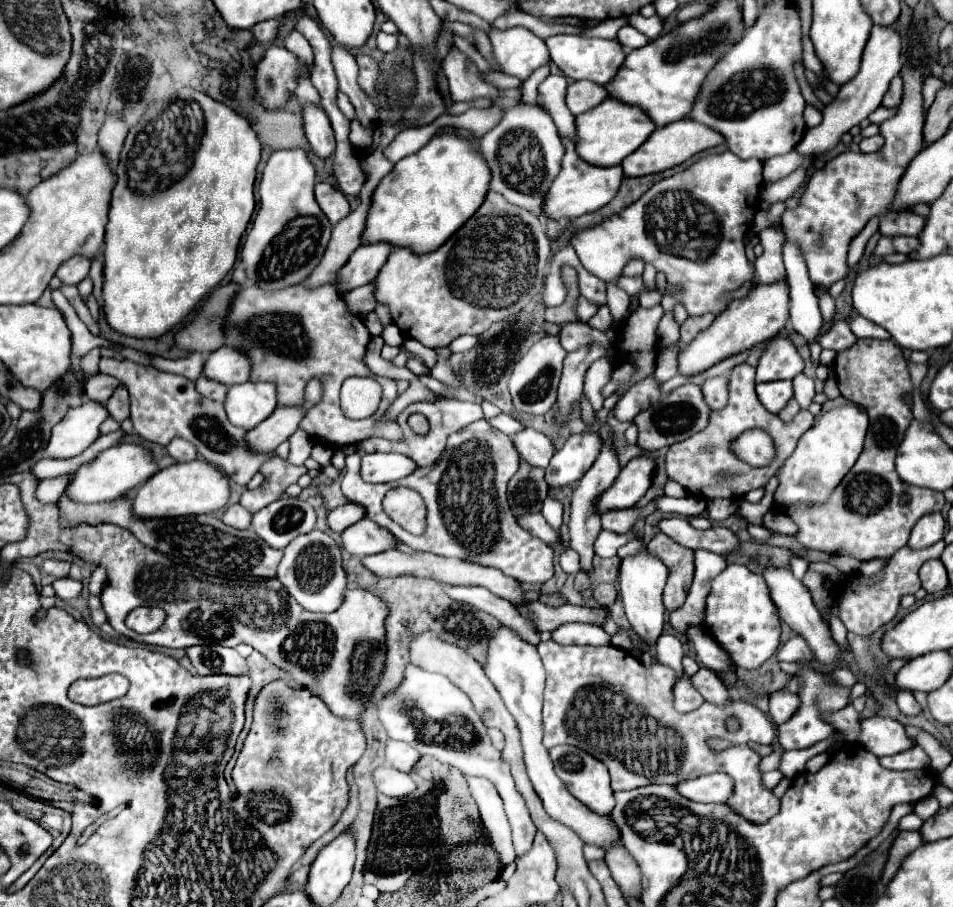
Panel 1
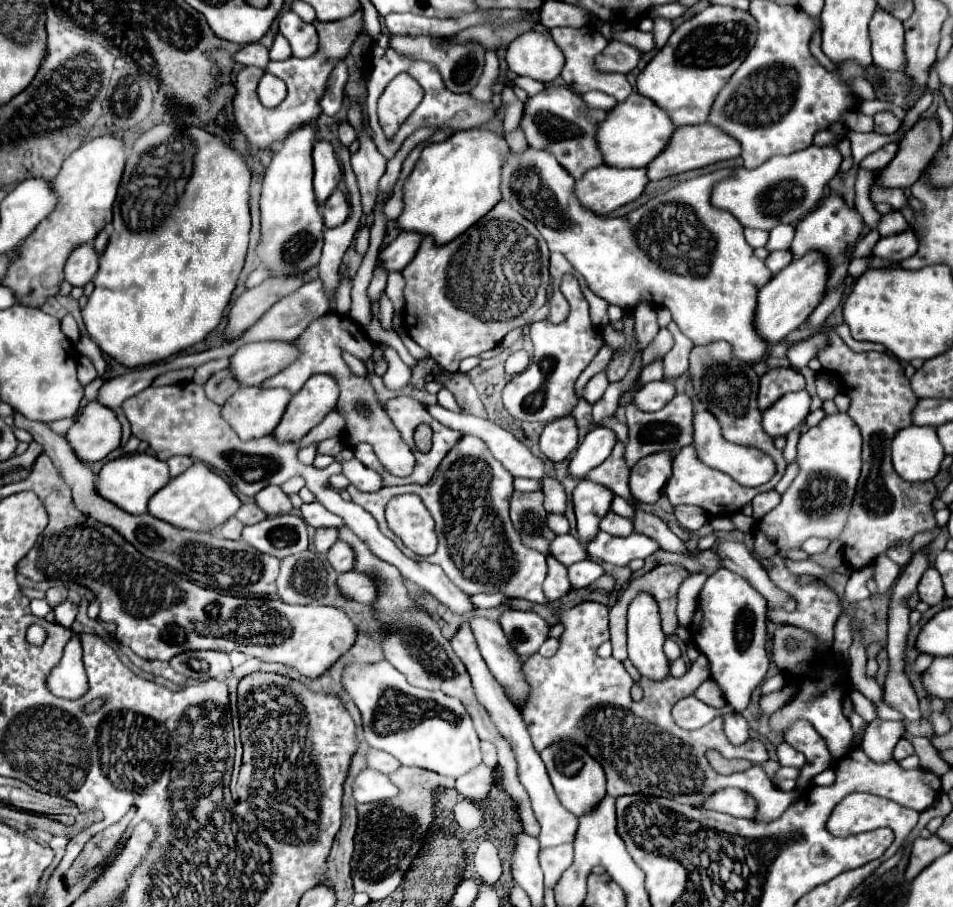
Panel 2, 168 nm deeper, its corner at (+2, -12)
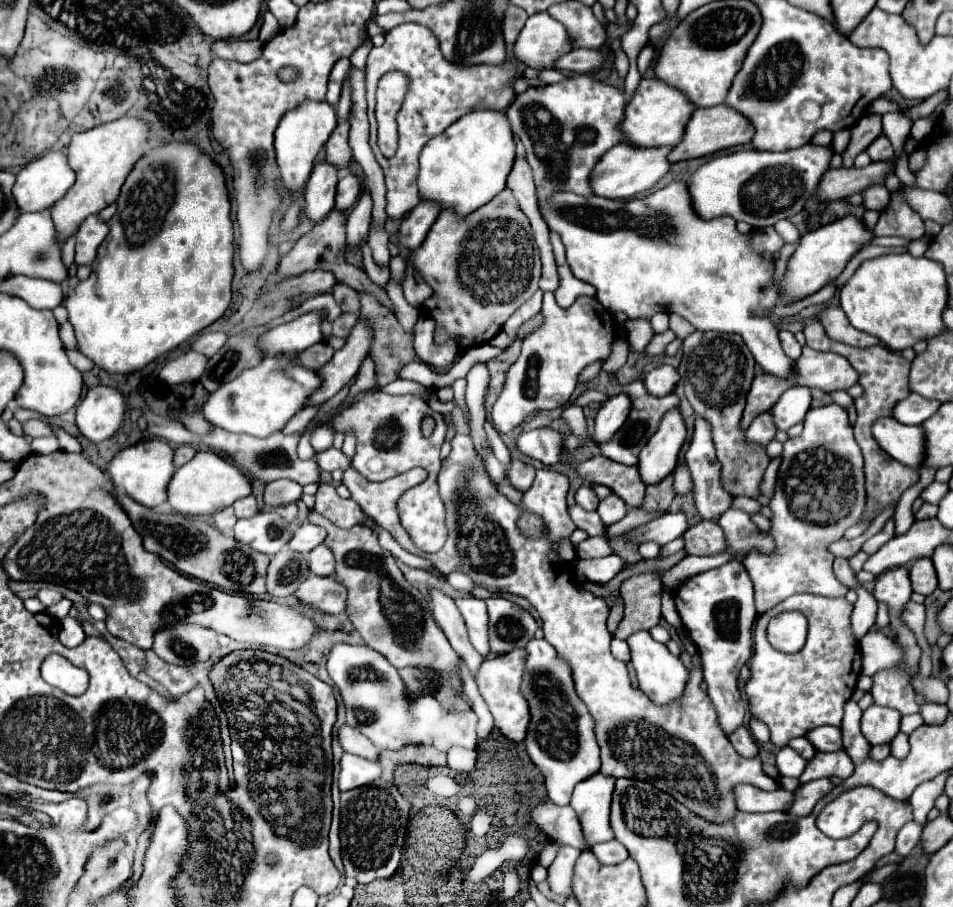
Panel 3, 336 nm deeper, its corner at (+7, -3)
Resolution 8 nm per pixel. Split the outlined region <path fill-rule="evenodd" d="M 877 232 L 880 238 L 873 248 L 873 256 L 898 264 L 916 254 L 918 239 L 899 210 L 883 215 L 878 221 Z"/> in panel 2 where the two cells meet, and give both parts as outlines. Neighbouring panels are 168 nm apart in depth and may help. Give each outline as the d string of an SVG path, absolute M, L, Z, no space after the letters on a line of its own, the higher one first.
M895 210L883 215L882 218L879 219L877 232L880 237L886 238L888 236L902 234L902 232L909 231L910 229L910 224L906 222L904 216L899 210Z
M910 229L902 234L880 237L876 247L873 248L873 256L898 264L901 260L914 256L918 245L918 239Z

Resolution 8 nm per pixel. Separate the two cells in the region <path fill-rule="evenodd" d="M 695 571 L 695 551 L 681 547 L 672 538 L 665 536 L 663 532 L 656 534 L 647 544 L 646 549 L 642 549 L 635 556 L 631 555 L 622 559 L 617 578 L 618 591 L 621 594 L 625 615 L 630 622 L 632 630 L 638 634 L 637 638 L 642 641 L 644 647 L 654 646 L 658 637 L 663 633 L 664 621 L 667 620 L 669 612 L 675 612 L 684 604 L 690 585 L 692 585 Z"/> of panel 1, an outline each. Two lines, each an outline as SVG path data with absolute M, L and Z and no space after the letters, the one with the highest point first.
M663 532L656 534L647 544L649 555L660 559L667 572L662 601L666 614L675 612L684 604L695 571L695 551L681 547Z
M642 549L635 556L622 559L617 578L618 591L621 594L625 615L632 630L638 634L644 647L654 646L663 633L664 621L667 620L662 595L667 582L668 572L660 559L649 555L648 549Z

